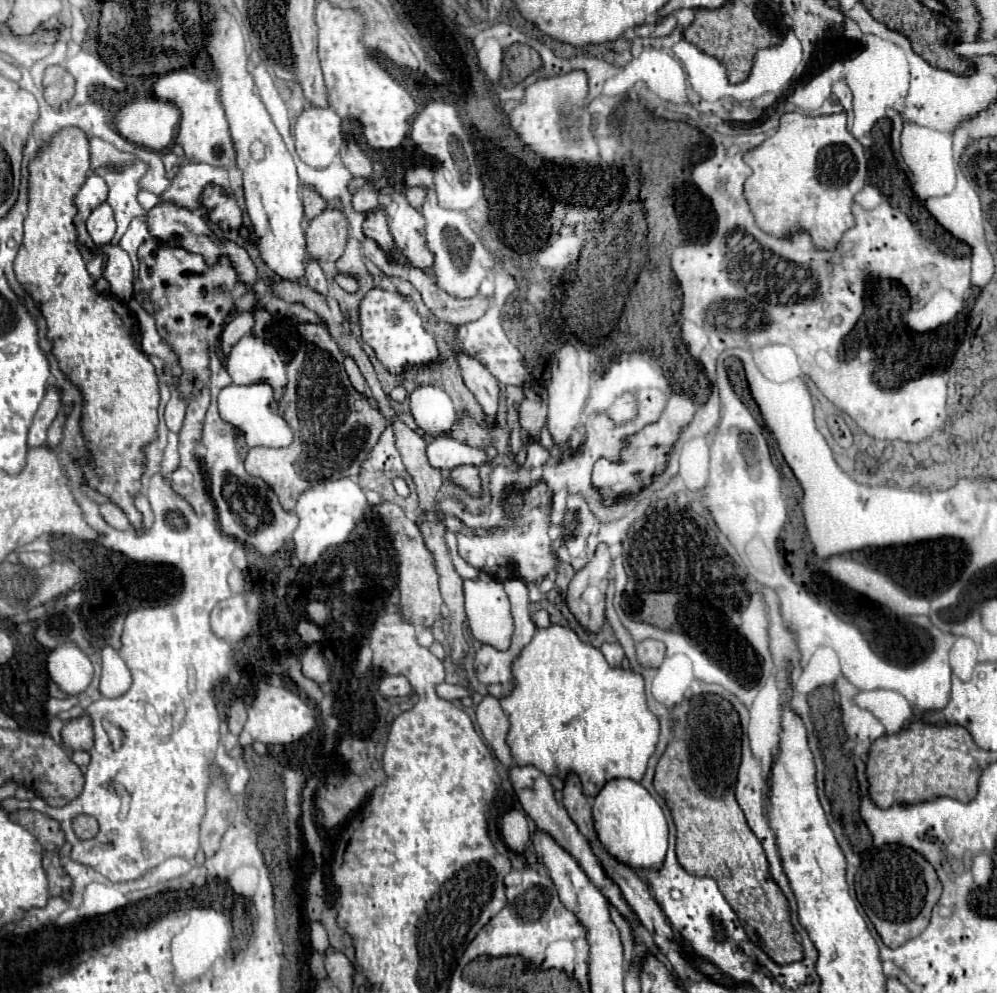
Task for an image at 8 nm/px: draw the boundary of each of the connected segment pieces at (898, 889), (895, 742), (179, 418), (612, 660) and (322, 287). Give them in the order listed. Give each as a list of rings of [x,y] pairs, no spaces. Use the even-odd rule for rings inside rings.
[[[885,846],[881,850],[873,850],[869,860],[861,864],[855,876],[857,900],[861,902],[865,914],[871,918],[883,944],[889,948],[899,948],[925,930],[941,890],[943,884],[935,868],[927,862],[925,856],[909,846]]]
[[[921,720],[911,722],[907,728],[903,728],[897,734],[881,736],[877,742],[873,742],[869,760],[867,760],[867,778],[869,778],[869,792],[873,802],[881,808],[889,808],[893,802],[925,802],[931,796],[949,796],[961,802],[961,798],[975,798],[977,784],[981,778],[981,766],[979,766],[979,748],[973,742],[969,730],[965,730],[959,724],[941,724],[931,726]]]
[[[177,392],[171,394],[171,400],[167,402],[167,408],[165,408],[165,422],[167,422],[167,428],[171,432],[179,432],[181,426],[183,426],[183,420],[185,420],[185,406],[187,402],[183,402]]]
[[[605,642],[603,646],[601,646],[601,652],[605,654],[605,658],[609,660],[609,664],[621,664],[623,662],[623,648],[621,648],[621,644],[619,642]]]
[[[307,260],[307,266],[305,266],[305,280],[307,280],[307,284],[313,288],[313,290],[317,290],[317,292],[321,292],[321,294],[327,294],[327,276],[325,276],[325,272],[321,270],[321,266],[319,266],[319,262],[317,260]]]

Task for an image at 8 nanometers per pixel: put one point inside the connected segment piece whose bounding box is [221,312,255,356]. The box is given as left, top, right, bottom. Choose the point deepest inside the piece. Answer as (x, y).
(243, 323)

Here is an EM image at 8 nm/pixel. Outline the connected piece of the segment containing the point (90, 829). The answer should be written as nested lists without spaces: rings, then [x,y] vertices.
[[[73,822],[73,832],[77,834],[77,838],[89,840],[89,838],[93,838],[97,834],[97,828],[93,824],[89,824],[89,822]]]

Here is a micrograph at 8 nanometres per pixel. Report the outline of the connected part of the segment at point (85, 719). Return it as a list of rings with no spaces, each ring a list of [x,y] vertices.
[[[81,714],[79,718],[65,722],[63,730],[61,730],[61,738],[63,738],[63,746],[69,750],[91,750],[93,746],[93,726],[91,726],[91,718],[89,714]]]

